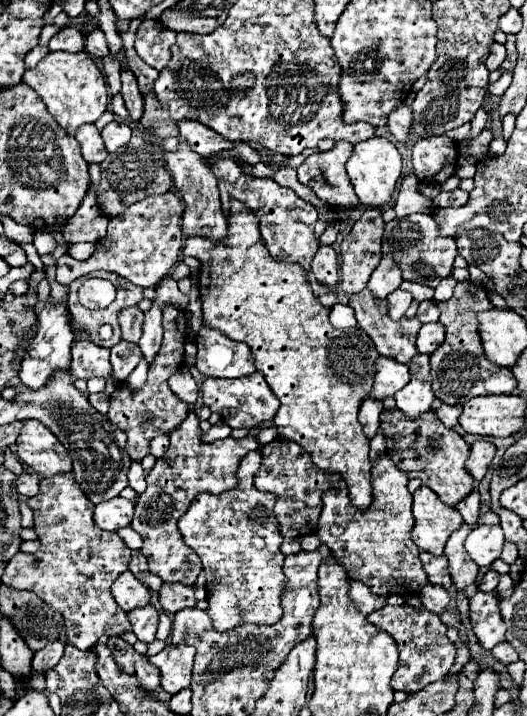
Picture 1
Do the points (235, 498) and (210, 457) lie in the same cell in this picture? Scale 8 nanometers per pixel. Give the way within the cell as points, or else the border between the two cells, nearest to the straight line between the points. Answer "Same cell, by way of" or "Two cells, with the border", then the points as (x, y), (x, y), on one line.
Two cells, with the border (182, 516), (188, 512), (192, 501), (201, 492), (220, 494), (236, 488), (239, 483), (237, 472), (241, 460), (249, 452), (260, 450)

